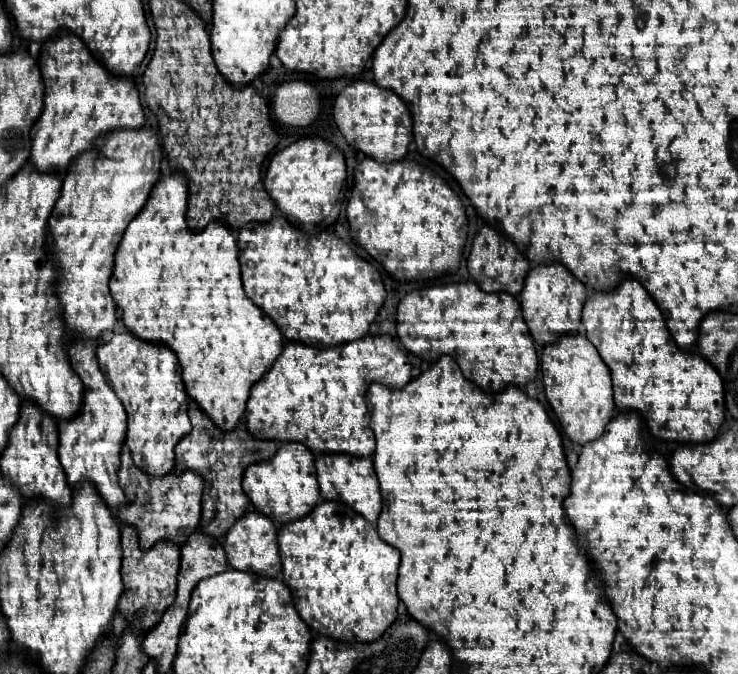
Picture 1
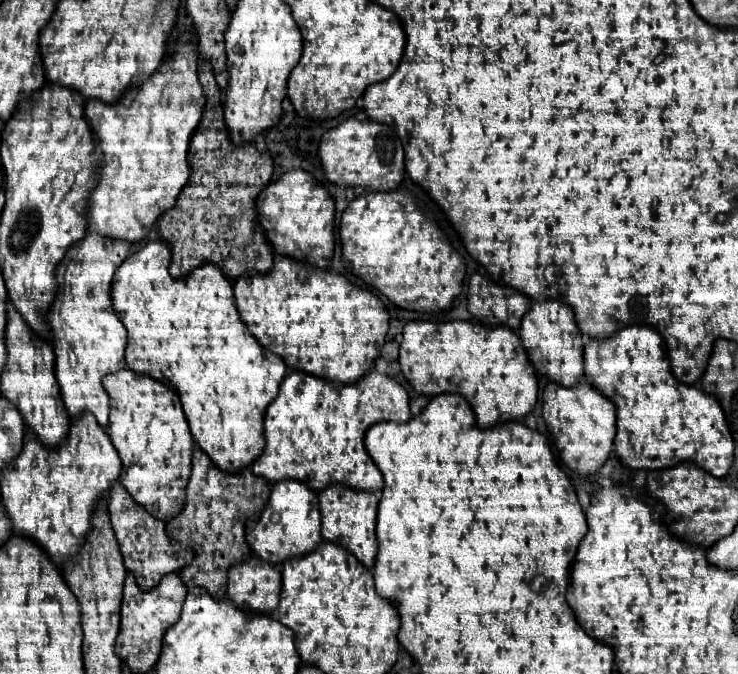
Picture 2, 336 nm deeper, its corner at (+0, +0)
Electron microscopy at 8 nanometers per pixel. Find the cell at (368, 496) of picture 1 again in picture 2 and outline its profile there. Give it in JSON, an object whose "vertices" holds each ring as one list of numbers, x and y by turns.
{"vertices":[[328,485,318,493,320,497,320,513,322,513,322,537,332,541,358,557,358,561,372,569,378,541,376,541,376,511,378,511,378,497,372,491,358,491,346,485]]}

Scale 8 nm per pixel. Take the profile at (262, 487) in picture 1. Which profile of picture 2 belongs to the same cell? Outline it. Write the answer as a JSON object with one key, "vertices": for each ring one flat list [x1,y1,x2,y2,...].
{"vertices":[[284,479,274,483,260,519,246,521,246,539,260,559,272,561,274,565,310,553,322,541,317,493,298,479]]}

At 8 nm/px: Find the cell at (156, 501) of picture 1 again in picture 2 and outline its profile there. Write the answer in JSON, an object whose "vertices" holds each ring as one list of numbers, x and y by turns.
{"vertices":[[116,481,110,489,108,513,110,513,110,521,112,521,116,541,120,545,122,557,124,557,124,565,128,571,134,573,140,589,148,591,148,589,156,587,166,573,180,571,182,567,192,563,194,551,192,549,180,549,178,545,174,545,170,541,170,537,166,535,166,523,162,519,156,519,154,515,150,515,142,505,138,505,128,495,128,491,122,487,120,481]]}

